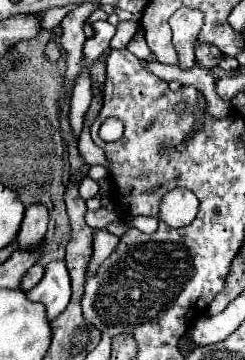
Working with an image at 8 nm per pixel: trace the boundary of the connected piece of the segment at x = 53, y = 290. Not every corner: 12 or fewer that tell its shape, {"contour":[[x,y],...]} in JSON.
{"contour":[[50,262],[28,300],[54,320],[70,302],[64,262]]}

